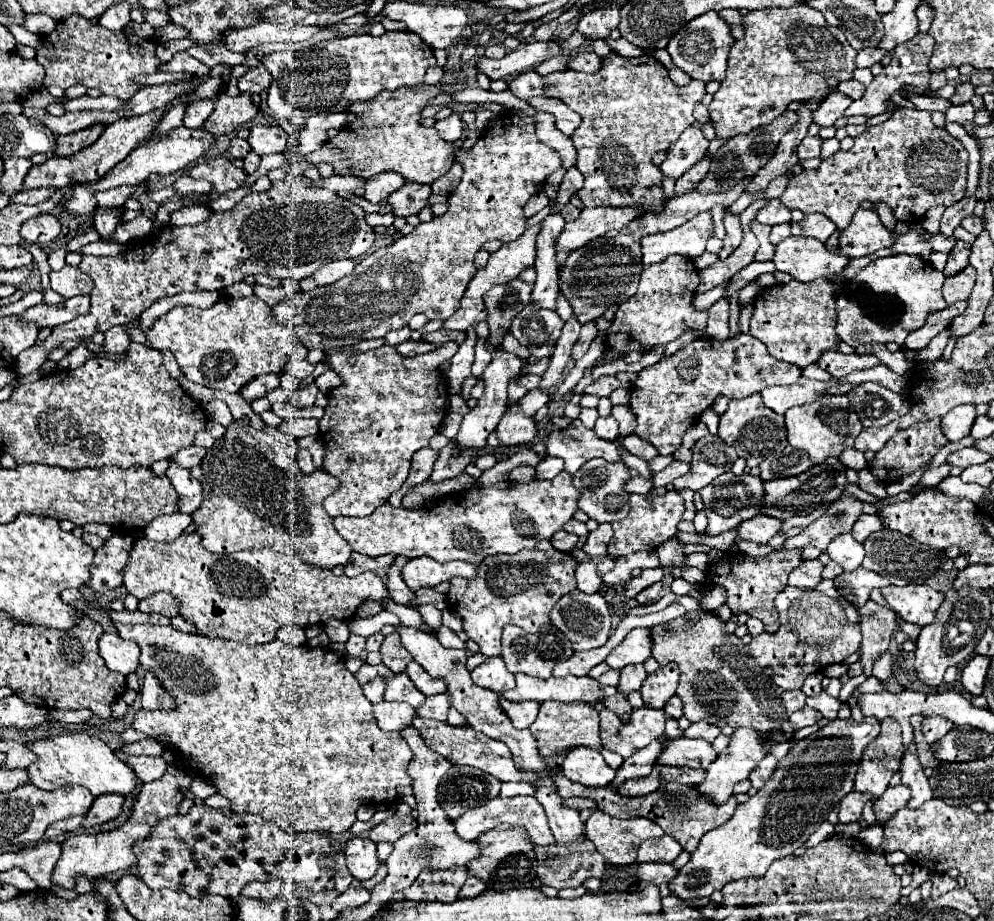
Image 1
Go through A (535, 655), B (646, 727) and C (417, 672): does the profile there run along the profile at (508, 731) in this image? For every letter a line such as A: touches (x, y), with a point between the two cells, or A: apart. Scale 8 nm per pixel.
A: apart
B: apart
C: touches (432, 675)

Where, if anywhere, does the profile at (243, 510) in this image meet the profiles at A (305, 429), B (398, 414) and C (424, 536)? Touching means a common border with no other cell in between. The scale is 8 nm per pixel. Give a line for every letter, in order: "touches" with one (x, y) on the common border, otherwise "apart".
A: touches (287, 433)
B: touches (331, 493)
C: touches (341, 535)

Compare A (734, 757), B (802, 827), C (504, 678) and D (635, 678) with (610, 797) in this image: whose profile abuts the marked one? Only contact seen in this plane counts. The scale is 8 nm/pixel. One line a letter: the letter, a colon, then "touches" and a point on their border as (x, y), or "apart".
A: touches (710, 802)
B: touches (714, 828)
C: apart
D: apart

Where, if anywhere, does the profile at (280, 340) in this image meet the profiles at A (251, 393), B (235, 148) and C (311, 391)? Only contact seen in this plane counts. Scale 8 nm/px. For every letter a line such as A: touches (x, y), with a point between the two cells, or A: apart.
A: touches (258, 376)
B: apart
C: apart

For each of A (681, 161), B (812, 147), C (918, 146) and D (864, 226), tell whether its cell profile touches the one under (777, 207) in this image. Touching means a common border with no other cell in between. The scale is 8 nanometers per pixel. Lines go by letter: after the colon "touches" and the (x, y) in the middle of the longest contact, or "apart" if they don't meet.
A: apart
B: apart
C: touches (784, 204)
D: apart

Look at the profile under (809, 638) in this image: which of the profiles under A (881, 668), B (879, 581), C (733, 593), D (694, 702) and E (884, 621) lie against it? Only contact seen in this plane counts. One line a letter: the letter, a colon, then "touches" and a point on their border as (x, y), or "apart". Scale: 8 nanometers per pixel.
A: apart
B: touches (842, 597)
C: touches (777, 612)
D: touches (766, 673)
E: touches (859, 628)

